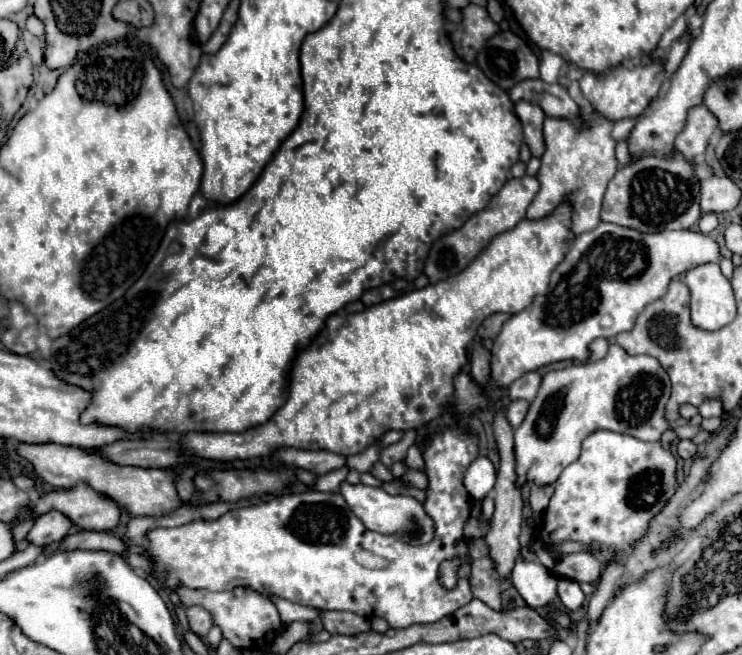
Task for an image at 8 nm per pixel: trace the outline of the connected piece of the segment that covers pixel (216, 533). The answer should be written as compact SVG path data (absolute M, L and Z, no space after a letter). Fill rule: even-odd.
M454 424L454 426L446 426L442 428L432 444L424 450L424 468L426 468L426 476L428 476L428 488L426 488L426 498L422 502L426 514L434 520L434 538L428 542L428 544L422 544L422 546L412 546L412 544L406 544L402 542L400 534L378 534L378 532L370 532L352 512L350 508L346 506L342 494L330 494L330 492L306 492L306 494L286 494L282 498L274 498L266 504L258 504L258 506L246 506L246 508L238 508L238 510L230 510L228 514L220 516L218 520L196 520L196 522L190 522L186 526L178 526L178 528L156 528L156 530L150 530L148 532L148 540L150 540L150 546L148 546L148 552L156 558L154 564L156 564L156 574L154 576L162 576L166 580L166 586L168 588L176 588L180 584L186 584L190 588L206 588L206 590L232 590L236 586L248 586L256 592L268 592L268 594L274 594L274 596L280 596L280 598L286 598L290 602L296 602L296 604L302 604L302 606L312 606L312 608L320 608L320 610L346 610L346 612L354 612L358 616L364 616L364 618L374 618L374 616L380 616L384 618L390 628L408 628L412 624L430 624L430 622L436 622L436 620L442 620L444 616L456 612L458 608L466 606L474 596L472 596L472 590L470 590L470 564L468 564L468 544L464 542L464 536L462 536L462 530L464 530L464 524L468 522L470 518L470 508L472 508L472 496L468 494L466 496L466 488L462 484L462 478L464 478L464 472L466 468L478 458L478 436L472 434L464 424ZM360 550L370 550L374 554L382 554L388 558L388 568L384 570L368 570L364 566L360 566L356 560L354 560L354 554L360 552ZM444 560L460 560L460 566L458 566L458 580L456 580L456 586L452 590L446 590L442 584L440 584L440 564Z

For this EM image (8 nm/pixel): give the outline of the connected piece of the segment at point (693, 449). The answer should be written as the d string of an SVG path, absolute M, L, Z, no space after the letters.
M680 440L680 444L678 444L678 454L680 454L682 458L690 460L690 458L696 456L696 452L698 452L698 446L696 446L692 440Z

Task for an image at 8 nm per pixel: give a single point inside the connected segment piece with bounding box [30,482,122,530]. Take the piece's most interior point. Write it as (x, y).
(91, 510)

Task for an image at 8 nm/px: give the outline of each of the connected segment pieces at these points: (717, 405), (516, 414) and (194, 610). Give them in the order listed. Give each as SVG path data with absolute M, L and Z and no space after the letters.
M706 400L704 404L700 404L698 406L698 410L700 410L700 414L704 416L704 418L712 418L712 416L720 416L722 412L724 412L724 406L722 406L722 402L720 400Z
M512 400L510 404L508 404L508 420L510 420L510 424L514 426L514 428L518 428L520 424L522 424L522 420L524 420L524 416L526 416L526 412L528 412L528 402L526 400Z
M200 606L188 608L188 610L186 610L186 616L188 616L190 630L192 630L196 636L200 636L200 638L204 638L204 636L208 634L208 630L212 628L212 618L210 618L210 614L208 614L204 608L200 608Z

